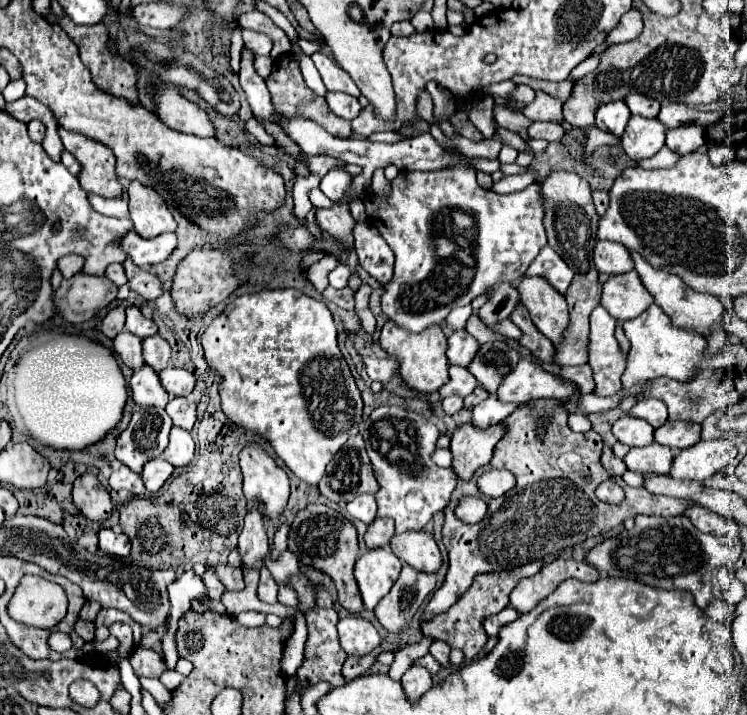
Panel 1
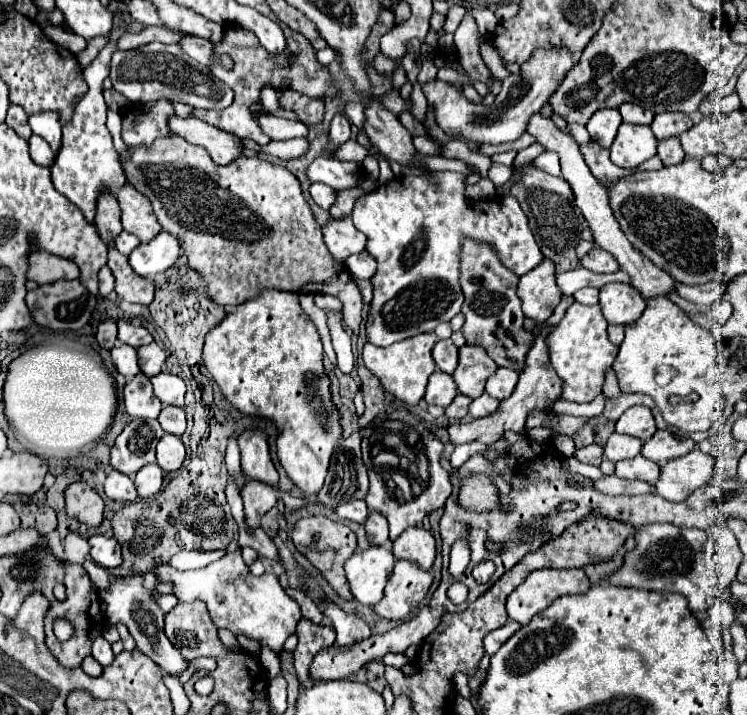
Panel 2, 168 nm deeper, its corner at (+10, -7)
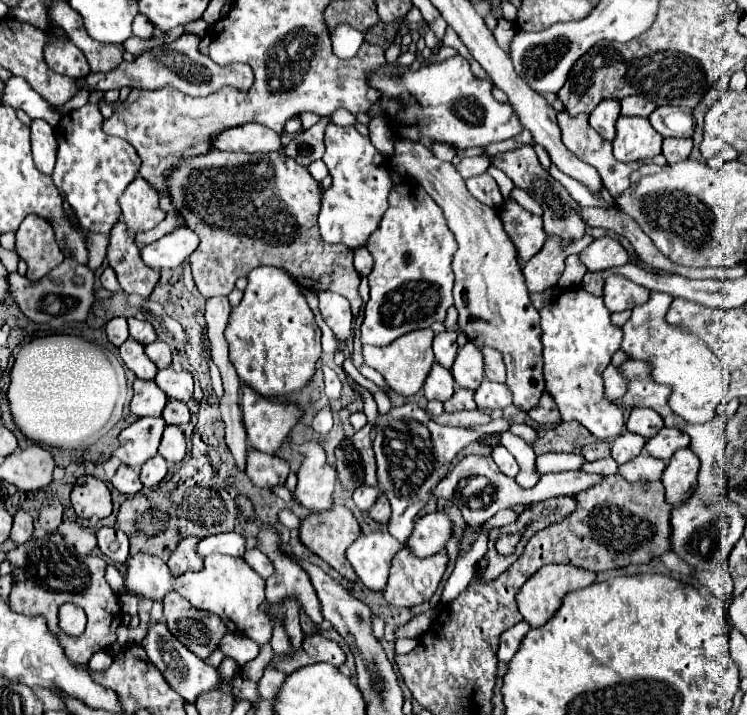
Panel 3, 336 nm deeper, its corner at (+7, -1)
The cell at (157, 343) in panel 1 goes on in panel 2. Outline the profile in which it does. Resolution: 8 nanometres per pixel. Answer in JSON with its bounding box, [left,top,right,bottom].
[137,343,165,377]

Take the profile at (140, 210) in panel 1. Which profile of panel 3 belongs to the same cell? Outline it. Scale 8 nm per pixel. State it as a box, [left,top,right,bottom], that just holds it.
[120,175,164,233]

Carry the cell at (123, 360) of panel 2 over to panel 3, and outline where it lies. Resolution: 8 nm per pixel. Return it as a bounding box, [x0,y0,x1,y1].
[120,337,156,379]

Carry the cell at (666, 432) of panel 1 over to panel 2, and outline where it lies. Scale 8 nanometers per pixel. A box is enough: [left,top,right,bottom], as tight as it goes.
[641,429,695,463]

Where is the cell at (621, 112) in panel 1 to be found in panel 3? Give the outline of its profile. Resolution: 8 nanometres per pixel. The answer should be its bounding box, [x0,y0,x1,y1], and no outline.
[590,99,620,141]

